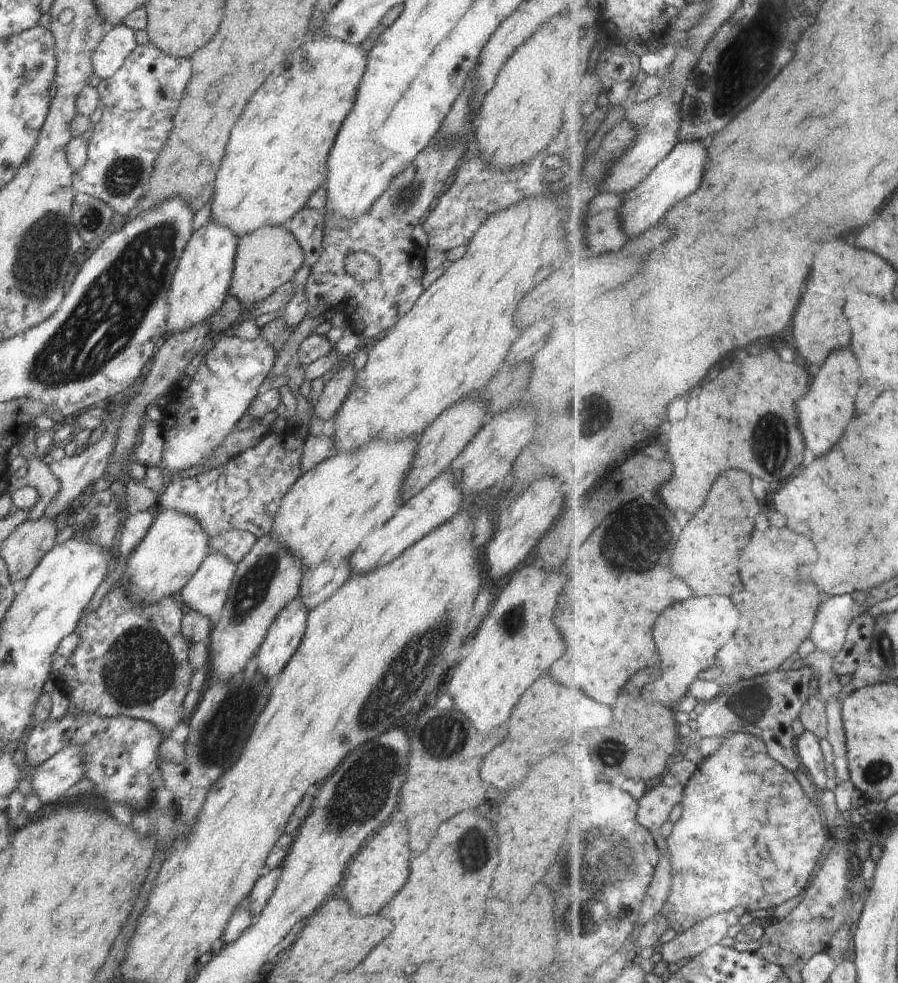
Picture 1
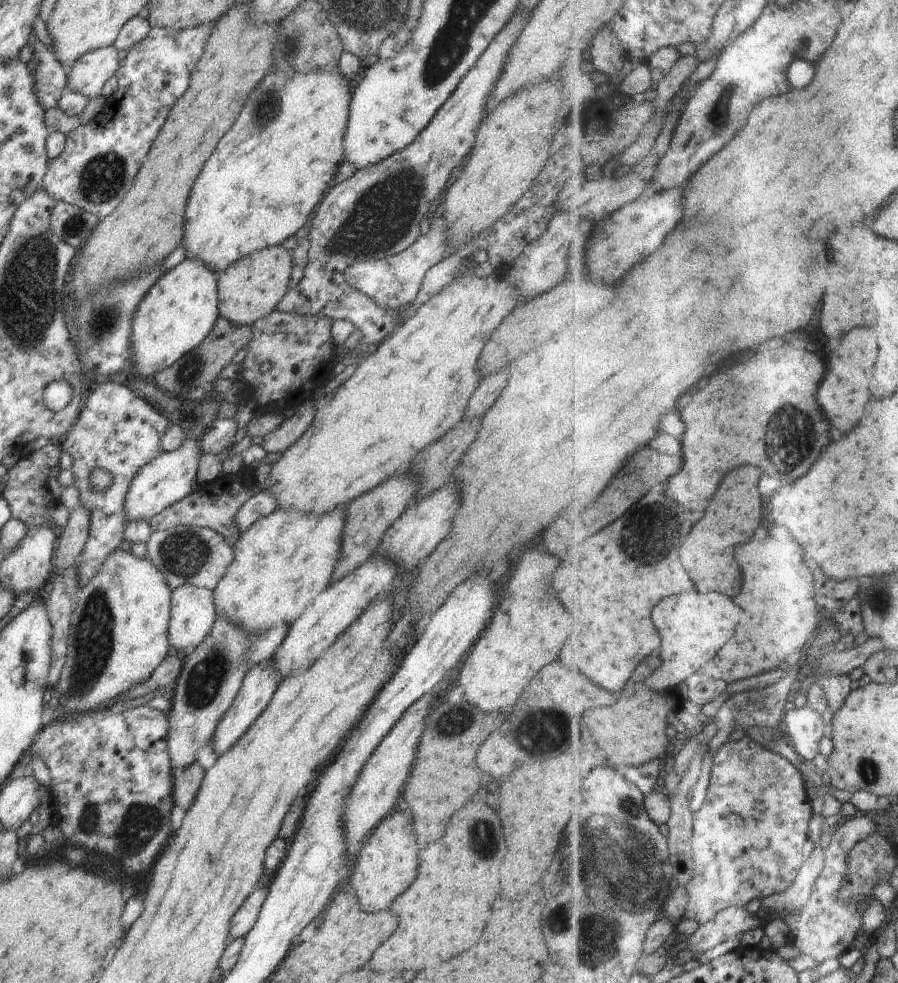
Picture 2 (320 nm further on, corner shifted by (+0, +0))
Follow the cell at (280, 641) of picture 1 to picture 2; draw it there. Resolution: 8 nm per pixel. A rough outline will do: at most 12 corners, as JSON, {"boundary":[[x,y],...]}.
{"boundary":[[270,661],[252,667],[212,737],[228,752],[264,712],[278,685]]}

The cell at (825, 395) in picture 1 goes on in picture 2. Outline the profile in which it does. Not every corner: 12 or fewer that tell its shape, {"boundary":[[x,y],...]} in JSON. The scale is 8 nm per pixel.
{"boundary":[[852,330],[830,354],[820,404],[842,432],[866,416],[878,330]]}

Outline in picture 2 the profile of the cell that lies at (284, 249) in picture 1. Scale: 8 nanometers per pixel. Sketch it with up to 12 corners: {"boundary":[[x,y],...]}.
{"boundary":[[281,246],[215,274],[219,316],[249,327],[288,292],[293,260]]}

